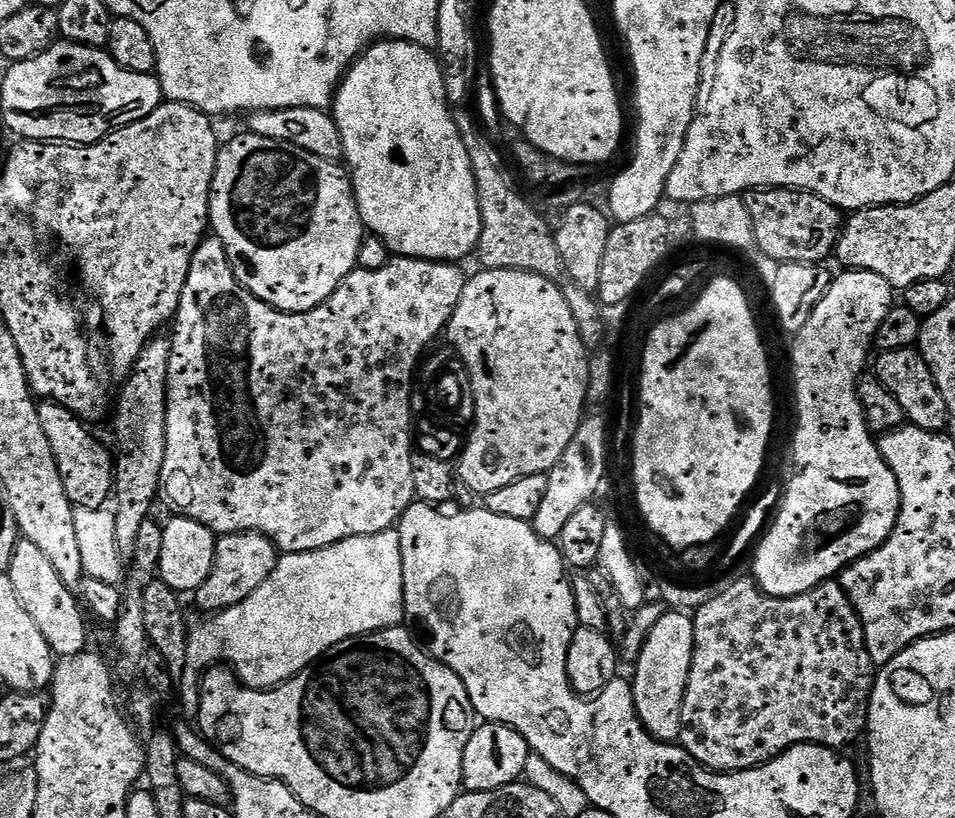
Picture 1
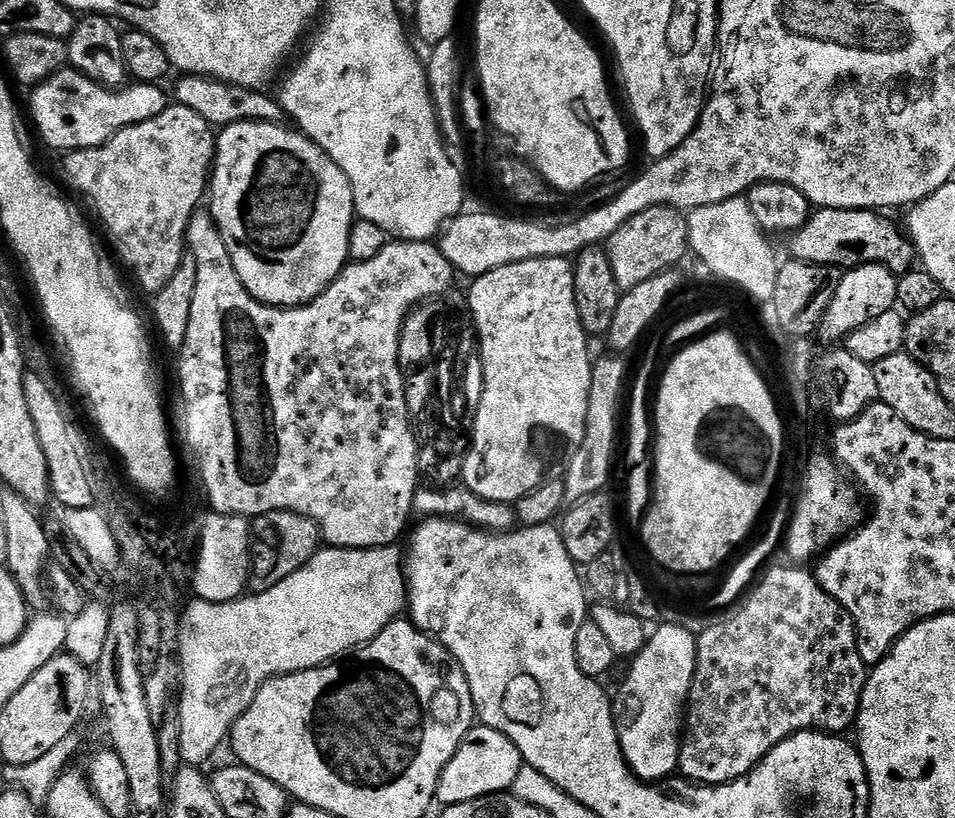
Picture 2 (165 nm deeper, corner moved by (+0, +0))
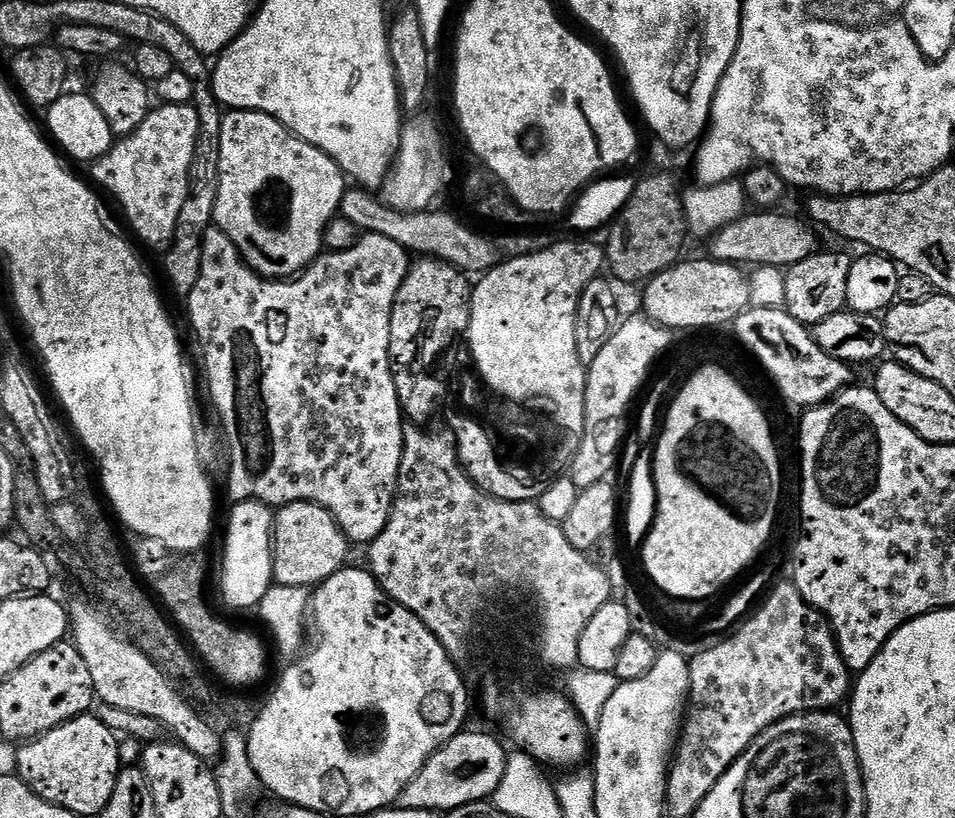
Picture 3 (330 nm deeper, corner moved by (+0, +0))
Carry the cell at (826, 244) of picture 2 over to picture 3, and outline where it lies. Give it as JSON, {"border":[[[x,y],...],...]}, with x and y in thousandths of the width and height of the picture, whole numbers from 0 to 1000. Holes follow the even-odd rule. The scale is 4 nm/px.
{"border":[[[792,257],[788,260],[788,264],[780,262],[759,279],[753,279],[750,287],[740,295],[740,312],[745,317],[772,325],[787,323],[824,330],[857,307],[854,289],[849,284],[851,280],[841,268],[838,270],[829,264],[816,264],[818,260],[813,257]]]}

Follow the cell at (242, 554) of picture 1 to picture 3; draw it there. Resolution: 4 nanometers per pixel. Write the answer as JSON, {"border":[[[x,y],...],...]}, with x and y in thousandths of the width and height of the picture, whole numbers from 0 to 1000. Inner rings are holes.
{"border":[[[298,616],[287,631],[285,708],[294,719],[326,720],[365,688],[364,669],[366,661],[356,647],[356,639],[335,616]]]}

